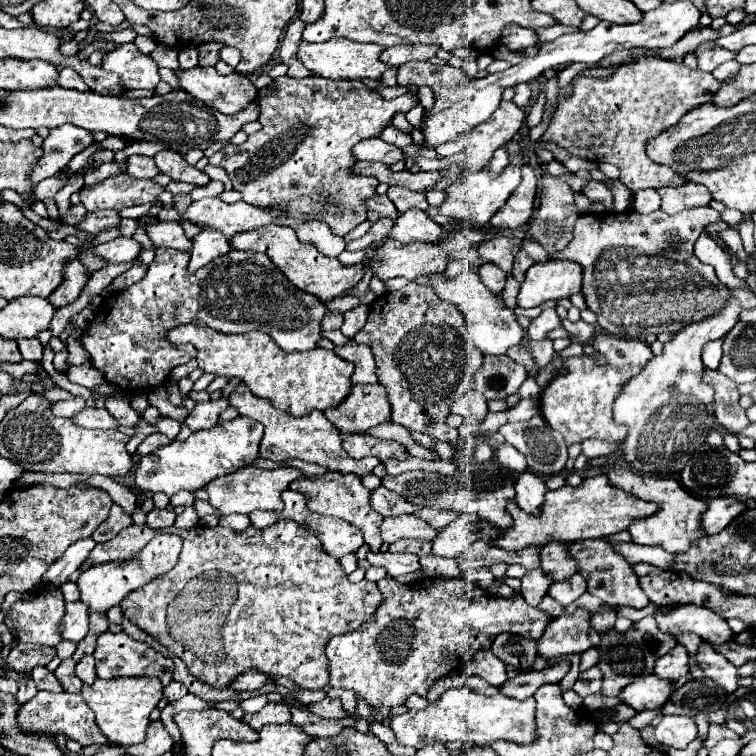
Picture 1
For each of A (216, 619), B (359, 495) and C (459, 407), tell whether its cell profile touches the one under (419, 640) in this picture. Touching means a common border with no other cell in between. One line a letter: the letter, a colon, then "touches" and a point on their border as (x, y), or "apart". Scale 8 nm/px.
A: touches (350, 631)
B: apart
C: apart

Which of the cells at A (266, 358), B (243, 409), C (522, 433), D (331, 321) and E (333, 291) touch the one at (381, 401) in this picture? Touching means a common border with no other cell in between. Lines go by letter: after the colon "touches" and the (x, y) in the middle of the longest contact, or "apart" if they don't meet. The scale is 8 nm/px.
A: touches (341, 402)
B: touches (332, 423)
C: apart
D: apart
E: apart

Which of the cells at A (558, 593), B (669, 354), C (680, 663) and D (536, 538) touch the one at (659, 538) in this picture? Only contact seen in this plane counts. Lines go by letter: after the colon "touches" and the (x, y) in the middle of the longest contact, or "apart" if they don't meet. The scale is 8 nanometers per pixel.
A: apart
B: touches (650, 473)
C: apart
D: touches (637, 497)

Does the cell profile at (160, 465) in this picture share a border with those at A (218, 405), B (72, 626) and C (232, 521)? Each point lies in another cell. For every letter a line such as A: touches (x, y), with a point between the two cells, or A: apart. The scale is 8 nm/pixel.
A: touches (206, 429)
B: apart
C: apart

